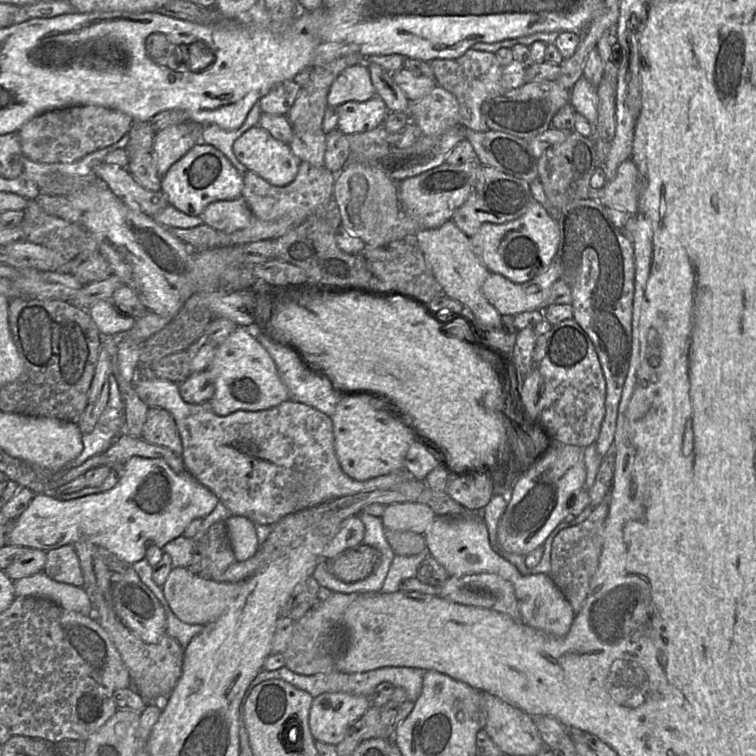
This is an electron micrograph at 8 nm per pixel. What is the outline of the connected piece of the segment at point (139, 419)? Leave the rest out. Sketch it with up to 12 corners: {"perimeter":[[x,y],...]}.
{"perimeter":[[119,379],[124,434],[141,437],[149,406],[131,381]]}

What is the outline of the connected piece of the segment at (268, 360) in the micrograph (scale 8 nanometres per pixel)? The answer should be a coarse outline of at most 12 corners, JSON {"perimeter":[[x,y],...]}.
{"perimeter":[[242,326],[208,369],[219,416],[290,400],[264,346]]}

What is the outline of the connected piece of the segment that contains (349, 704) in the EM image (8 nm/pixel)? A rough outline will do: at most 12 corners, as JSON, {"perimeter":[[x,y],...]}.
{"perimeter":[[368,697],[313,698],[315,741],[337,745],[370,706]]}

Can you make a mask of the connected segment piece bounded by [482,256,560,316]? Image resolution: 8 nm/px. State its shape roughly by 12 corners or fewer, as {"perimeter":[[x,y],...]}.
{"perimeter":[[556,256],[513,283],[490,272],[482,293],[500,315],[546,308],[560,279]]}

